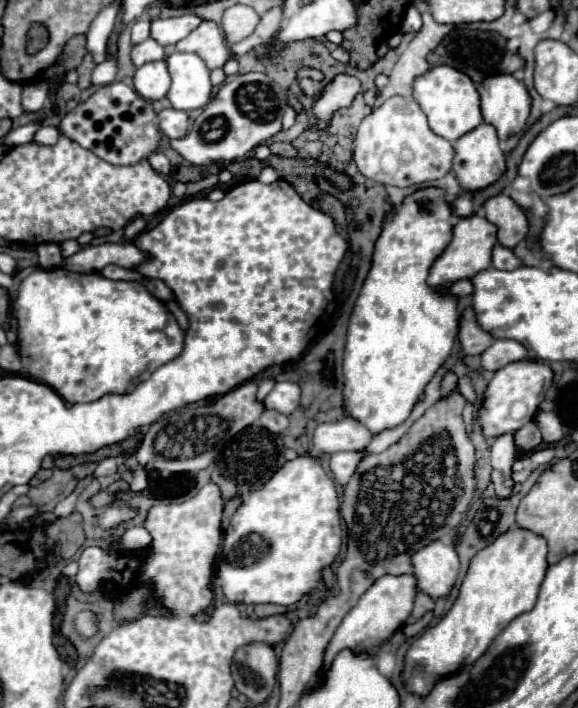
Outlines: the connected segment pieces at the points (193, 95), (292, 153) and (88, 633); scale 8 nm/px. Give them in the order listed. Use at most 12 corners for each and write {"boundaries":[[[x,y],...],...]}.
{"boundaries":[[[197,54],[167,58],[175,110],[203,108],[211,98],[209,68]],[[273,142],[269,150],[277,156],[295,158],[291,142]],[[91,610],[75,614],[73,626],[81,638],[97,634],[97,614]]]}

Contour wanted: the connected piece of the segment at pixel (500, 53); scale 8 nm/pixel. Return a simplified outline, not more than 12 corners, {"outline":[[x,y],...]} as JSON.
{"outline":[[451,30],[429,64],[475,82],[501,72],[505,38]]}

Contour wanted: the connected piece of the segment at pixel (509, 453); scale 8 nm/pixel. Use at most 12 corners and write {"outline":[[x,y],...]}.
{"outline":[[499,436],[491,446],[491,466],[505,476],[515,482],[513,462],[517,446],[513,436]]}

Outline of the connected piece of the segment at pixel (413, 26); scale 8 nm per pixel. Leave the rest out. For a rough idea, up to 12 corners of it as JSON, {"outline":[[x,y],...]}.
{"outline":[[415,6],[405,10],[401,32],[419,32],[421,14]]}

